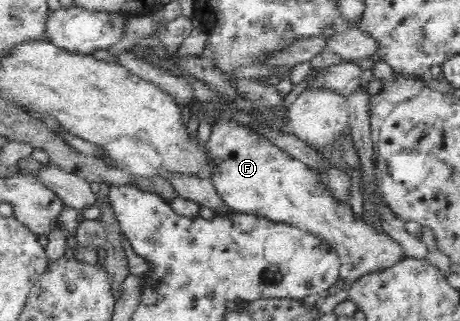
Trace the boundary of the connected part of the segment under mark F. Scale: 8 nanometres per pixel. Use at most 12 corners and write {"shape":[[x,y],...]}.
{"shape":[[229,120],[208,130],[231,210],[327,242],[340,284],[402,262],[319,173]]}

